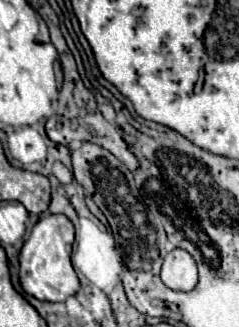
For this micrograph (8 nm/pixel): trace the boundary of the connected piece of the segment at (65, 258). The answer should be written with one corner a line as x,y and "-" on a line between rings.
49,214
43,216
31,230
29,240
23,244
19,262
21,262
21,286
27,294
37,300
47,302
65,302
79,290
79,278
71,266
71,246
75,240
75,228
67,216

